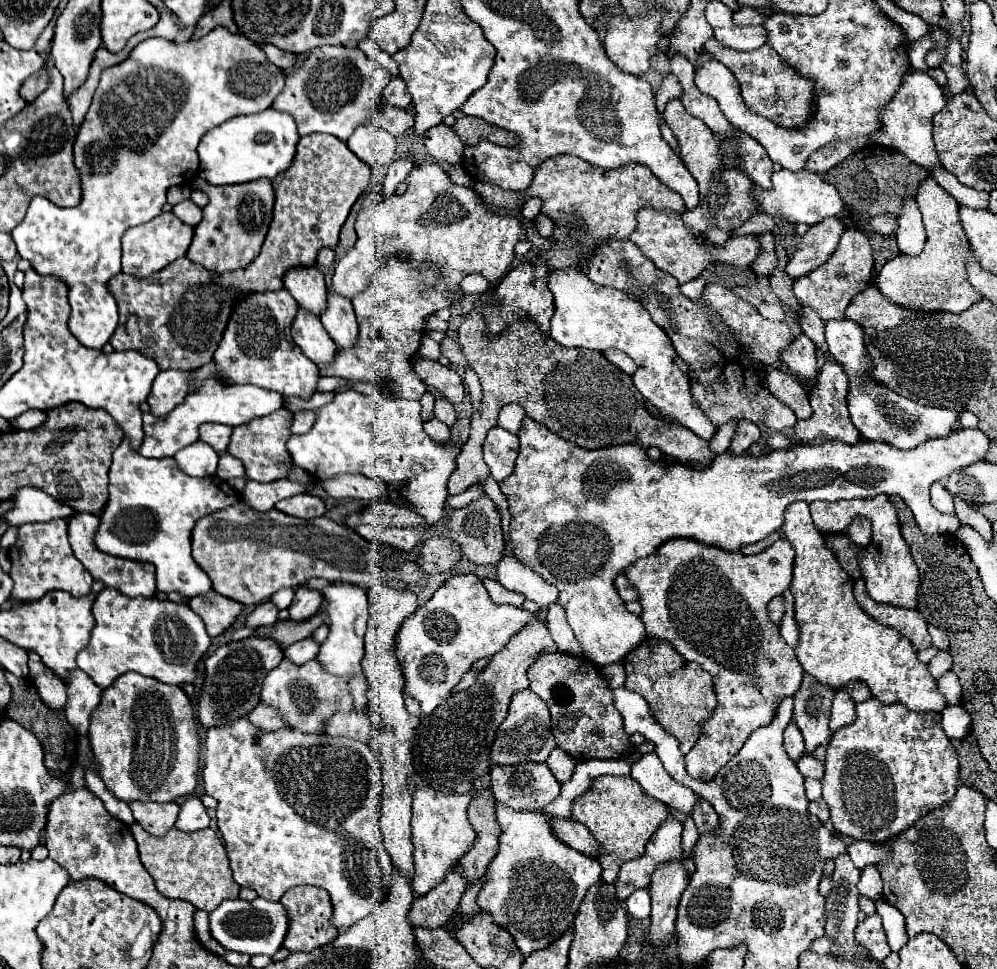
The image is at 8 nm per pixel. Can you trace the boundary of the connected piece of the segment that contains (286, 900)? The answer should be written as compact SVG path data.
M296 886L290 888L282 898L280 904L286 908L288 912L288 932L286 938L282 942L282 946L290 952L312 952L320 946L330 944L340 930L336 926L332 926L330 916L332 916L332 902L326 890L316 888L316 886Z

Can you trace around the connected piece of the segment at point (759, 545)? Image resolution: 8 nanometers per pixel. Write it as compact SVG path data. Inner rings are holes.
M772 532L768 538L764 538L764 540L756 542L756 544L748 544L748 546L742 546L742 548L740 548L740 552L742 552L742 554L758 554L758 552L762 552L764 548L772 546L776 540L780 540L780 534L778 534L778 532Z

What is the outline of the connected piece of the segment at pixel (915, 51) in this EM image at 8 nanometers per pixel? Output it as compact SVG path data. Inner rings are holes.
M926 34L924 38L912 42L912 44L908 46L908 58L910 58L912 68L926 72L928 66L926 66L926 62L924 62L924 58L926 58L926 54L928 54L932 48L934 48L934 42L932 42L932 38L930 38L928 34Z

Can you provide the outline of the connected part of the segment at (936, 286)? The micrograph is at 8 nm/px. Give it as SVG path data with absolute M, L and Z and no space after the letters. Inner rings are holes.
M928 176L916 194L916 202L920 206L924 226L928 232L928 240L924 250L918 256L898 254L888 260L880 274L874 278L874 286L886 296L892 304L914 310L914 312L950 312L960 314L976 304L980 294L968 286L968 274L964 270L964 258L968 256L968 240L962 230L958 216L958 202L938 186L938 182Z

